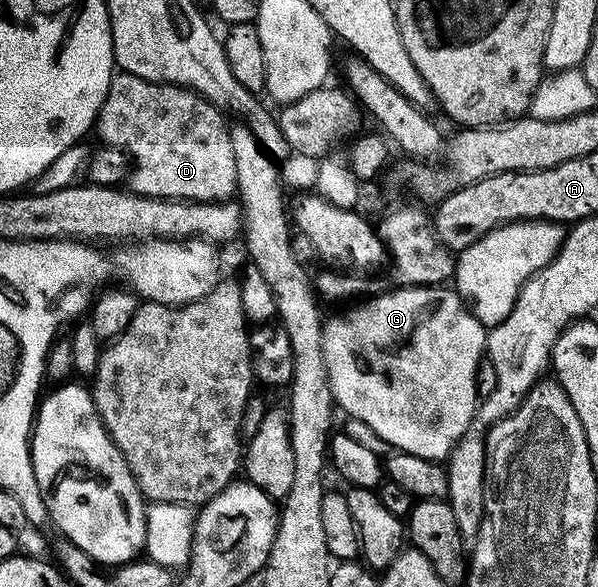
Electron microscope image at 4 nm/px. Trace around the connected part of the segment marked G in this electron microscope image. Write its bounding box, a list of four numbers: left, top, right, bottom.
[322,285,488,461]

